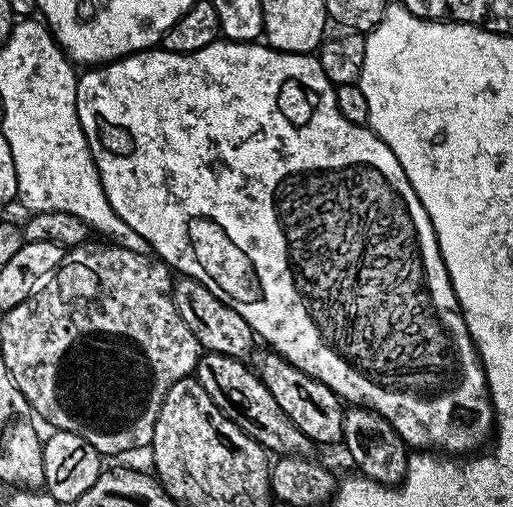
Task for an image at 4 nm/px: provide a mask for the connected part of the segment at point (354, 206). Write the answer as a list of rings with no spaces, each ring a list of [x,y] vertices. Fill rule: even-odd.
[[[224,40],[211,42],[206,48],[198,48],[198,52],[189,54],[170,52],[163,48],[139,50],[137,54],[119,58],[116,62],[105,62],[102,66],[85,69],[76,80],[76,103],[78,104],[78,120],[82,124],[92,159],[98,168],[98,176],[102,180],[106,200],[110,200],[110,208],[114,208],[114,212],[118,212],[118,216],[122,216],[122,220],[126,220],[126,224],[130,224],[130,228],[134,228],[134,232],[138,232],[138,236],[142,236],[142,240],[146,240],[152,245],[152,254],[161,262],[166,263],[173,271],[180,270],[176,272],[185,278],[193,278],[198,280],[198,284],[206,284],[206,288],[210,288],[210,292],[214,292],[214,296],[218,296],[218,300],[222,300],[222,304],[230,304],[230,308],[234,308],[234,312],[238,312],[238,316],[242,316],[242,320],[246,320],[246,324],[250,324],[252,333],[257,339],[265,338],[272,345],[269,347],[285,358],[287,362],[294,364],[294,368],[302,368],[302,372],[306,372],[310,376],[314,376],[314,380],[326,384],[326,388],[333,390],[345,403],[367,406],[369,410],[378,412],[396,429],[398,436],[409,447],[419,448],[424,452],[447,452],[449,455],[456,456],[461,453],[459,450],[479,451],[476,449],[487,438],[489,441],[494,430],[492,395],[489,394],[488,382],[484,379],[484,365],[480,363],[480,354],[466,328],[464,315],[460,312],[454,284],[446,272],[446,264],[442,260],[442,252],[438,248],[438,236],[434,232],[434,224],[430,220],[426,208],[422,208],[422,200],[418,200],[418,192],[414,192],[410,180],[406,180],[406,172],[402,168],[402,164],[398,164],[398,156],[394,156],[394,152],[390,152],[390,148],[386,148],[386,144],[373,130],[369,130],[367,126],[350,124],[350,120],[346,120],[346,116],[342,116],[342,112],[338,112],[336,87],[328,79],[326,72],[322,72],[322,64],[315,53],[291,54],[290,51],[275,50],[272,46],[261,44],[259,41],[229,42]]]

